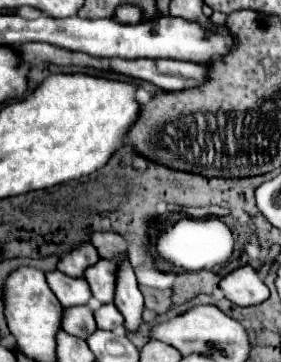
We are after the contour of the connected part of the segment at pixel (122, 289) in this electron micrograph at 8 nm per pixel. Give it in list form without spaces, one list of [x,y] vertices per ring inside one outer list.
[[[126,258],[118,260],[118,282],[116,282],[116,308],[124,316],[124,328],[128,332],[136,332],[142,324],[144,312],[144,296],[138,288],[134,270]]]

